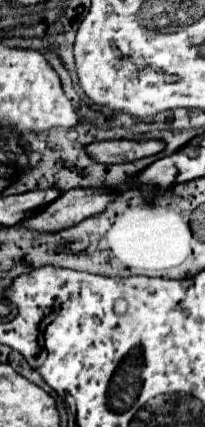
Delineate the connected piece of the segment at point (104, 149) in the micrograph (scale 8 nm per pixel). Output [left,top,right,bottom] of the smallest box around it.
[87,139,165,163]

